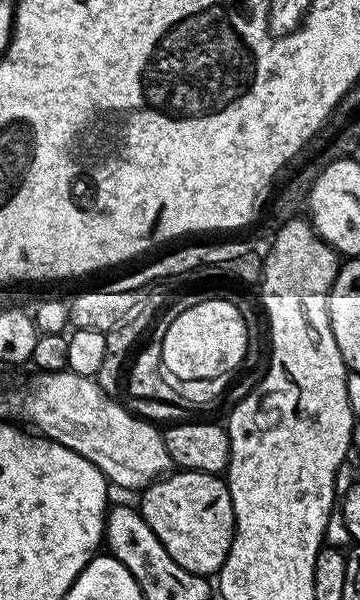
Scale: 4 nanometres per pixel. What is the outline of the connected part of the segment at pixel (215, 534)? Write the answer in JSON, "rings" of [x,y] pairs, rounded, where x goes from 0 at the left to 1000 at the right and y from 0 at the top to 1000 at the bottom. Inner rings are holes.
{"rings":[[[500,782],[422,803],[392,830],[394,860],[436,900],[458,907],[469,927],[539,957],[606,958],[653,892],[653,855],[628,802],[603,790]]]}

